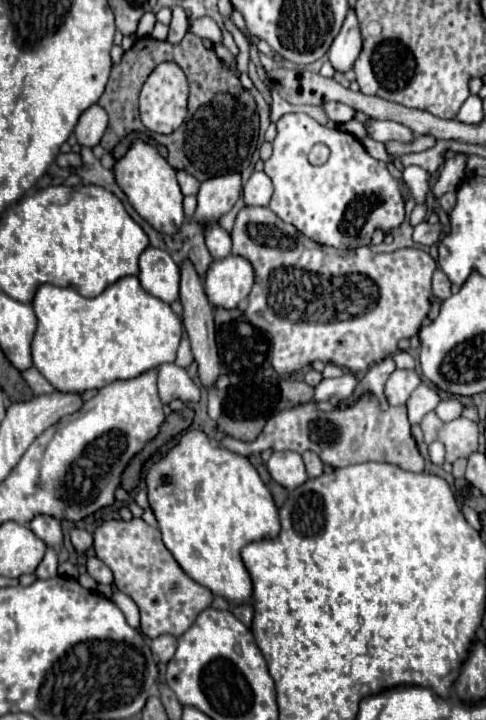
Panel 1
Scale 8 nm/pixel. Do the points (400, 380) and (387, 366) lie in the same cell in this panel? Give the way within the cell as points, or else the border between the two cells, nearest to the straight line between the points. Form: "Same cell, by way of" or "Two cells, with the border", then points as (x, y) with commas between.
Two cells, with the border (390, 406), (386, 398), (384, 398), (384, 386), (387, 382), (387, 379), (391, 376), (391, 373), (393, 373), (393, 371), (396, 371), (396, 368)

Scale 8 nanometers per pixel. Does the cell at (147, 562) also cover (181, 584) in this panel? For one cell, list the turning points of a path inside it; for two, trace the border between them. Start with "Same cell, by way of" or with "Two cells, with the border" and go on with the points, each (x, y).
Same cell, by way of (167, 567)

